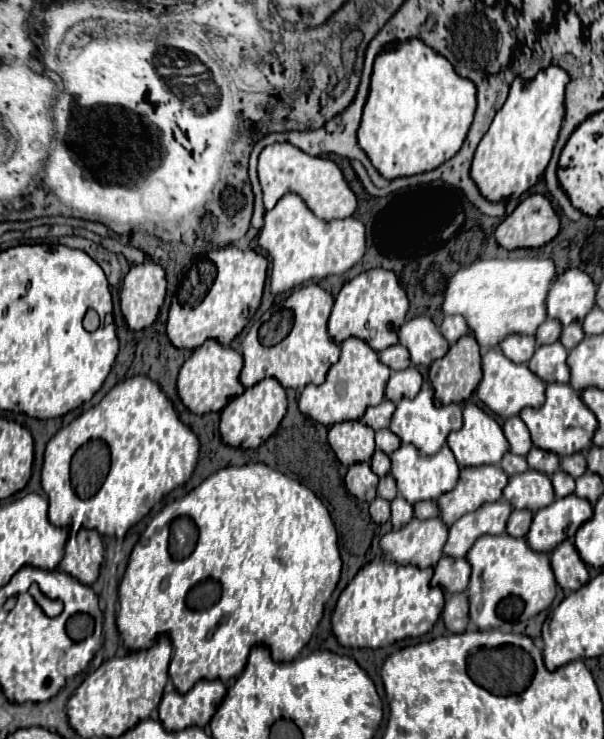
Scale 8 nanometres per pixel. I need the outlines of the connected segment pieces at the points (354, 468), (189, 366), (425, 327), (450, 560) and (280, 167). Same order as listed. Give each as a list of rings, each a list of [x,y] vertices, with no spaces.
[[[355,463],[349,467],[345,475],[345,485],[351,495],[361,501],[373,501],[377,495],[379,477],[371,471],[369,463]]]
[[[213,339],[205,341],[201,347],[193,351],[193,355],[183,363],[179,371],[177,391],[183,405],[197,415],[203,415],[209,411],[221,411],[233,397],[245,391],[245,387],[239,381],[241,369],[243,369],[243,355]]]
[[[413,317],[399,329],[399,343],[411,353],[413,365],[429,367],[449,351],[447,339],[429,317]]]
[[[441,557],[441,561],[435,565],[435,575],[431,579],[433,587],[441,587],[447,593],[459,593],[465,591],[469,585],[471,565],[467,559],[455,559],[455,557]]]
[[[273,143],[265,147],[259,155],[259,181],[263,187],[263,203],[265,209],[273,209],[275,203],[285,193],[297,193],[309,205],[309,209],[325,221],[351,217],[357,209],[357,199],[351,187],[347,185],[341,169],[333,161],[325,161],[323,157],[311,157],[303,153],[299,147],[291,143]]]

